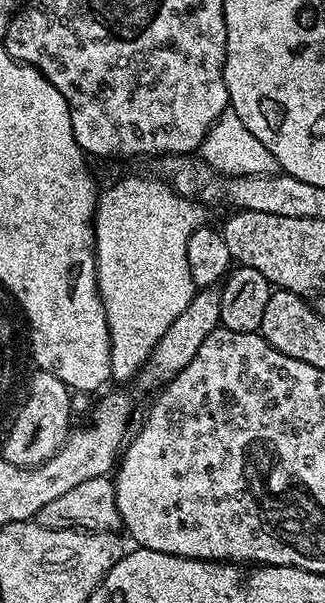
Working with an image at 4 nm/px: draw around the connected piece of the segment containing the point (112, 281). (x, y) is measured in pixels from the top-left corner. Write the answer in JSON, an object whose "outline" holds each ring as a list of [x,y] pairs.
{"outline":[[[127,176],[104,191],[95,210],[95,277],[103,299],[111,335],[111,375],[117,381],[138,377],[151,352],[173,320],[189,306],[197,291],[189,274],[185,246],[193,230],[204,227],[204,205],[186,200],[166,180],[151,176]]]}

